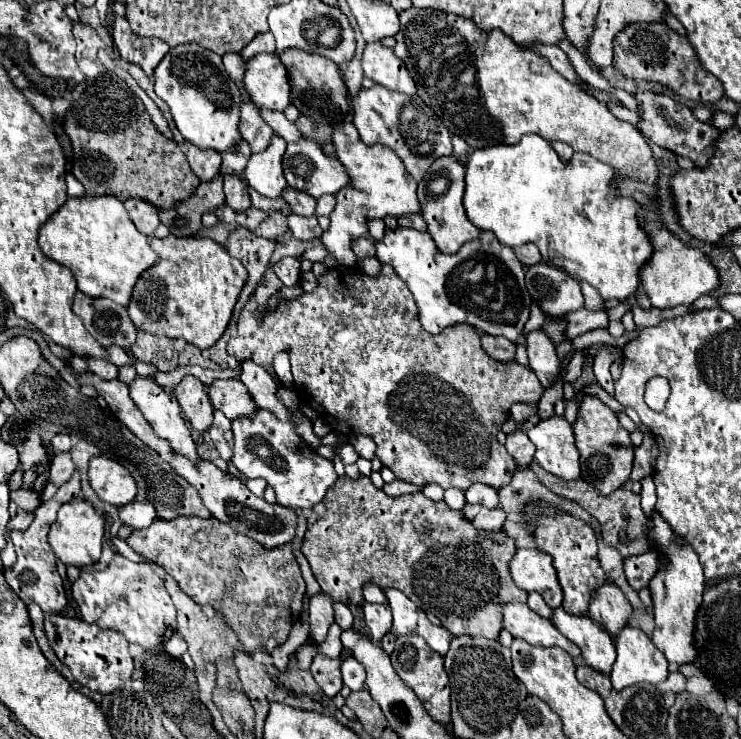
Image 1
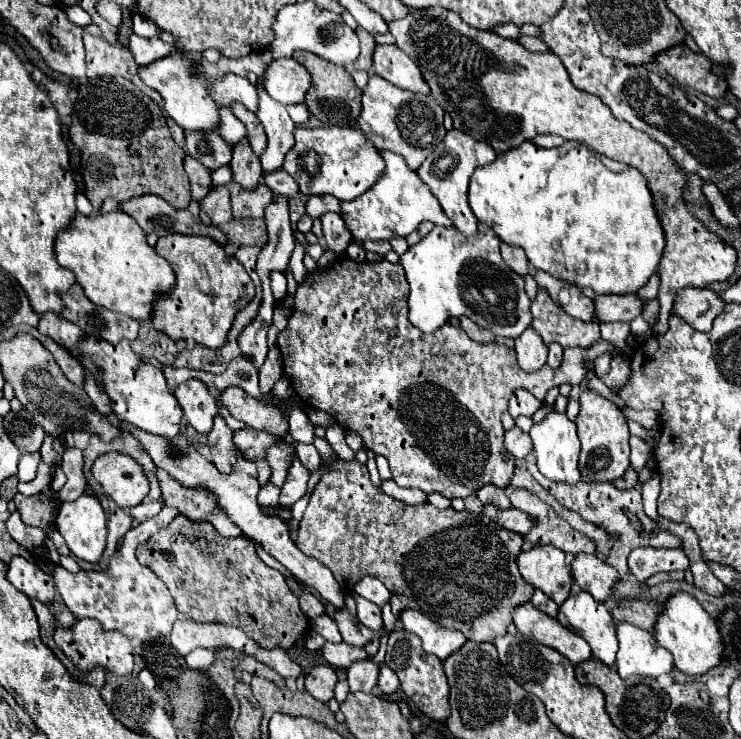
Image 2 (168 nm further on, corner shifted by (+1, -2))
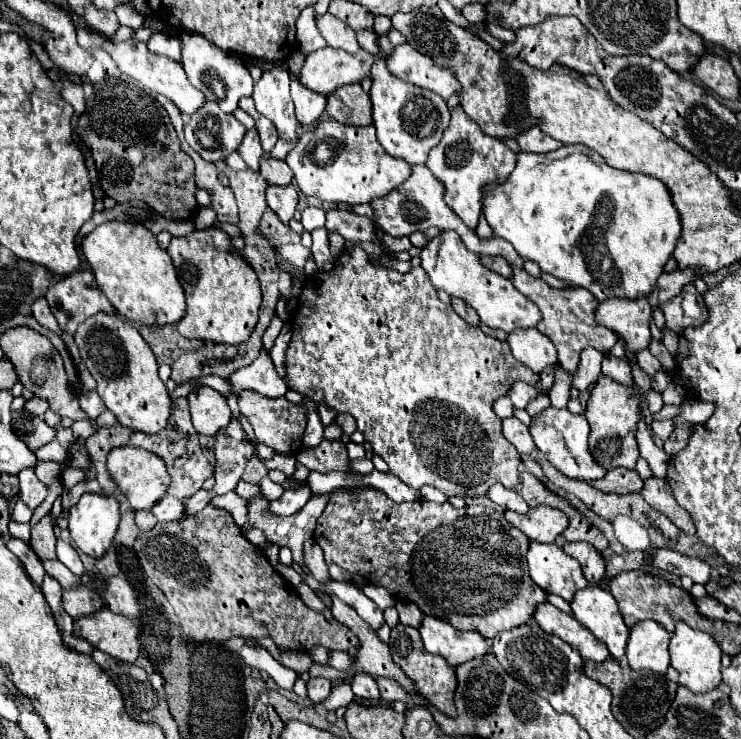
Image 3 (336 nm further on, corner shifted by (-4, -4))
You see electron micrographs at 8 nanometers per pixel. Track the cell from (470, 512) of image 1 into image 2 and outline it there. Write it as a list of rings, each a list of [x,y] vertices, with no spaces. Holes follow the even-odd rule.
[[[493,507],[493,521],[499,521],[501,527],[509,529],[509,531],[517,531],[517,533],[527,533],[533,529],[535,519],[519,509],[495,509]]]

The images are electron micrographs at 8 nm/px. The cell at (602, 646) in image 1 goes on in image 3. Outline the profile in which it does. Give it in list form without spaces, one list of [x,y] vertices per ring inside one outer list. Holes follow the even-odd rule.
[[[588,585],[576,593],[572,601],[572,613],[584,627],[588,627],[600,641],[608,645],[610,655],[616,661],[624,657],[630,631],[610,591],[602,589],[600,585]]]

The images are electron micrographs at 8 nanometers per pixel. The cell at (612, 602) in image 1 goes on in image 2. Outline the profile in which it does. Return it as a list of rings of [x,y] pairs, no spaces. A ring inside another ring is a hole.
[[[579,553],[573,561],[573,577],[583,591],[599,603],[605,603],[619,583],[619,573],[593,555]]]

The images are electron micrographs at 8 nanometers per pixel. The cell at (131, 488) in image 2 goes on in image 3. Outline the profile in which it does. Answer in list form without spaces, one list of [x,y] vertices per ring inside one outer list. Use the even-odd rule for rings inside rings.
[[[118,447],[110,451],[106,465],[112,479],[116,481],[116,485],[120,487],[120,491],[126,495],[134,509],[152,509],[154,503],[158,503],[166,495],[172,481],[162,457],[138,447]]]

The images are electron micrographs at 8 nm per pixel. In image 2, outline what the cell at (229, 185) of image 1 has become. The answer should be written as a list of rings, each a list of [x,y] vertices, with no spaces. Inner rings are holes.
[[[241,141],[233,149],[233,159],[229,163],[233,171],[233,181],[241,185],[241,189],[255,189],[261,181],[261,163],[259,157],[249,149],[247,141]]]

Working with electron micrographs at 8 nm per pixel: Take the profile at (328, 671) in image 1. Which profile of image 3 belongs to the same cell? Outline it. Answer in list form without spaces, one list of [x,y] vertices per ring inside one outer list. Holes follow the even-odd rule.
[[[310,677],[308,681],[308,699],[312,703],[320,703],[324,701],[332,691],[332,683],[328,679],[322,679],[322,677]]]

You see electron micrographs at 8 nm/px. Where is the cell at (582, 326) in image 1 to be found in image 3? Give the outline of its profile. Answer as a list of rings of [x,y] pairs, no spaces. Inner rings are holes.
[[[676,269],[672,273],[662,273],[658,277],[658,283],[654,287],[654,291],[648,295],[650,299],[650,305],[656,309],[658,303],[666,303],[670,301],[674,295],[678,295],[682,291],[684,285],[690,285],[698,275],[698,271],[694,269]]]

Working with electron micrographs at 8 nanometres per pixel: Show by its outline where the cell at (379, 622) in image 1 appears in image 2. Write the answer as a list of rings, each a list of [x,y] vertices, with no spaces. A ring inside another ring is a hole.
[[[355,595],[355,601],[357,601],[359,621],[361,621],[365,627],[369,627],[371,631],[381,631],[381,629],[383,629],[381,609],[379,609],[375,603],[371,603],[371,601],[367,601],[367,599],[359,597],[359,595]]]

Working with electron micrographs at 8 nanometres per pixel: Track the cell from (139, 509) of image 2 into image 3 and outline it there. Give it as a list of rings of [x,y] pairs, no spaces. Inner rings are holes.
[[[164,497],[160,503],[152,507],[152,513],[158,517],[158,521],[176,521],[186,517],[186,505],[180,499]]]

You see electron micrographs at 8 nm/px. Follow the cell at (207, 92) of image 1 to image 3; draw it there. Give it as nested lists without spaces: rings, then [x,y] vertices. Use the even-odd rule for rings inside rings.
[[[78,29],[76,31],[78,35],[78,43],[82,43],[82,47],[86,47],[86,51],[92,51],[92,49],[106,49],[112,59],[116,61],[116,65],[120,67],[122,73],[134,77],[136,81],[140,81],[144,87],[168,97],[182,113],[186,115],[192,115],[194,111],[198,111],[204,103],[204,95],[202,91],[198,91],[194,85],[190,85],[186,73],[184,73],[184,67],[178,63],[178,61],[172,61],[172,59],[166,59],[162,55],[154,55],[146,43],[136,43],[134,39],[126,39],[126,41],[120,41],[120,43],[112,43],[96,33],[90,33],[86,29]]]

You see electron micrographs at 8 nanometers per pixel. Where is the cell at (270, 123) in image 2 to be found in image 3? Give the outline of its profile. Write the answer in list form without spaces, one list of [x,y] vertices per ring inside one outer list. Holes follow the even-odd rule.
[[[268,69],[262,73],[260,81],[254,83],[254,101],[256,109],[266,115],[278,129],[278,143],[270,151],[270,157],[274,159],[286,159],[286,155],[296,145],[296,115],[294,115],[294,103],[290,97],[290,73],[284,69]]]

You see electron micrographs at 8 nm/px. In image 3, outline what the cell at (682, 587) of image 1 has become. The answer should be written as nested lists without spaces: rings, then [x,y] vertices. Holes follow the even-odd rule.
[[[678,623],[674,629],[674,635],[670,639],[670,657],[672,657],[670,665],[678,671],[678,683],[684,685],[686,689],[690,689],[694,693],[706,693],[720,685],[720,681],[722,681],[722,675],[720,675],[722,649],[708,633],[690,629],[686,623]]]

